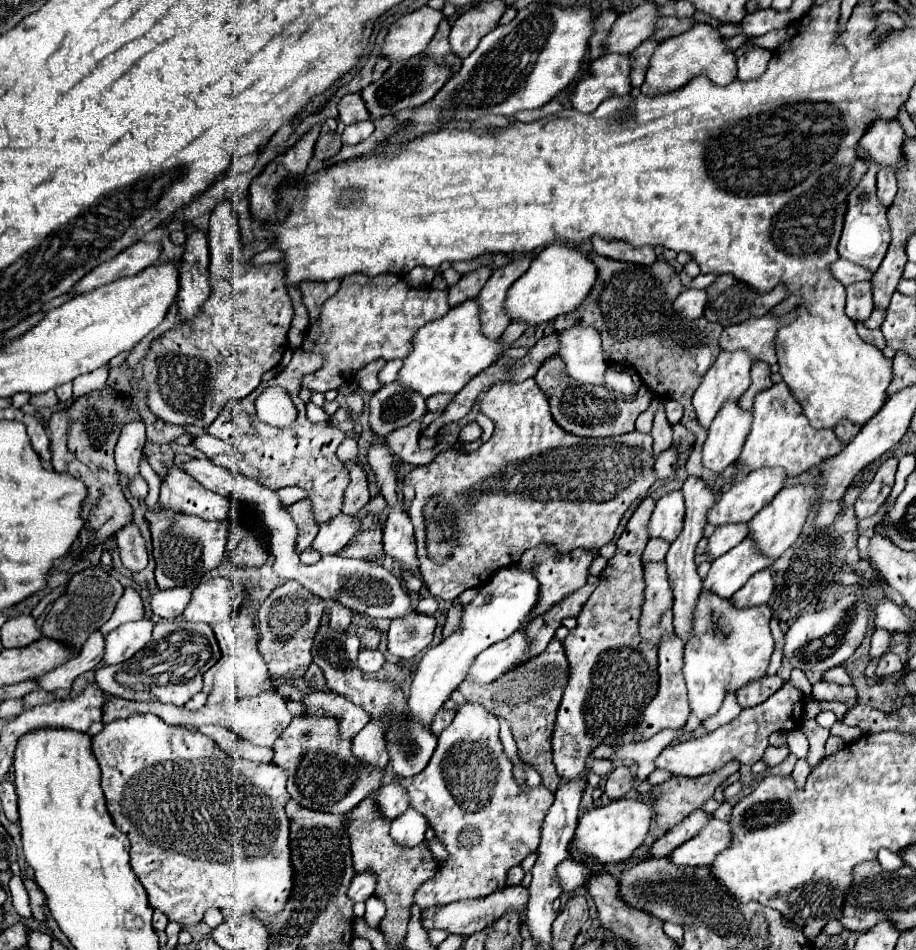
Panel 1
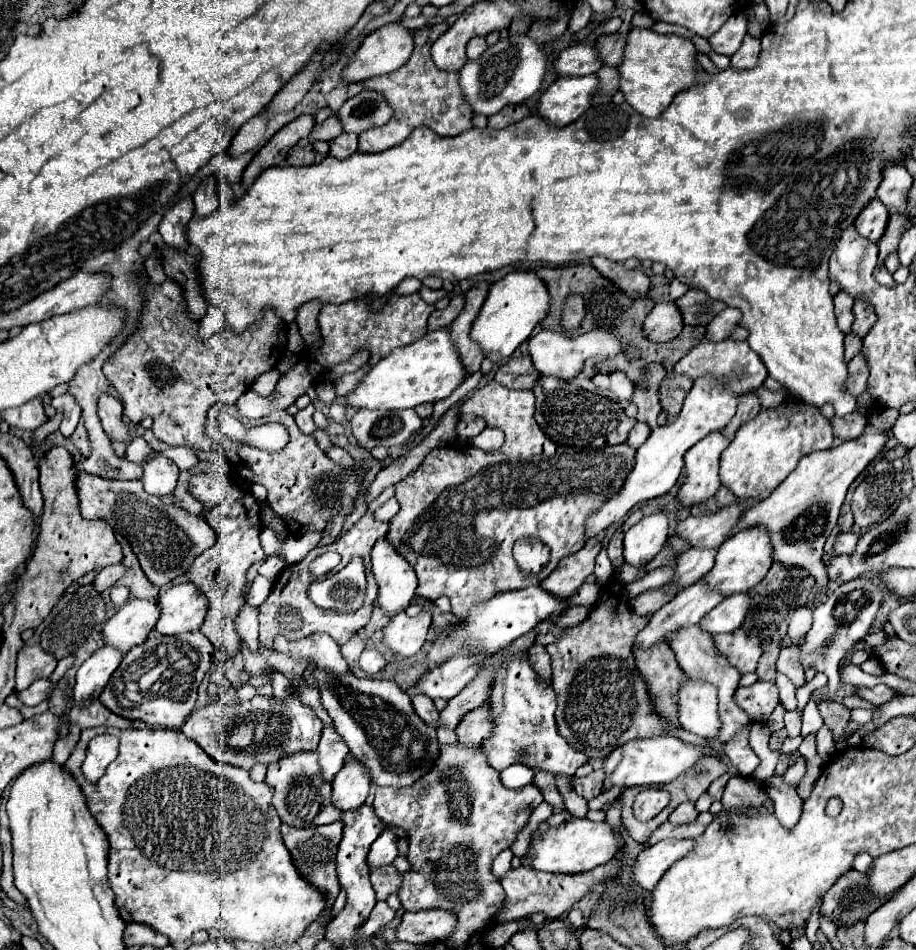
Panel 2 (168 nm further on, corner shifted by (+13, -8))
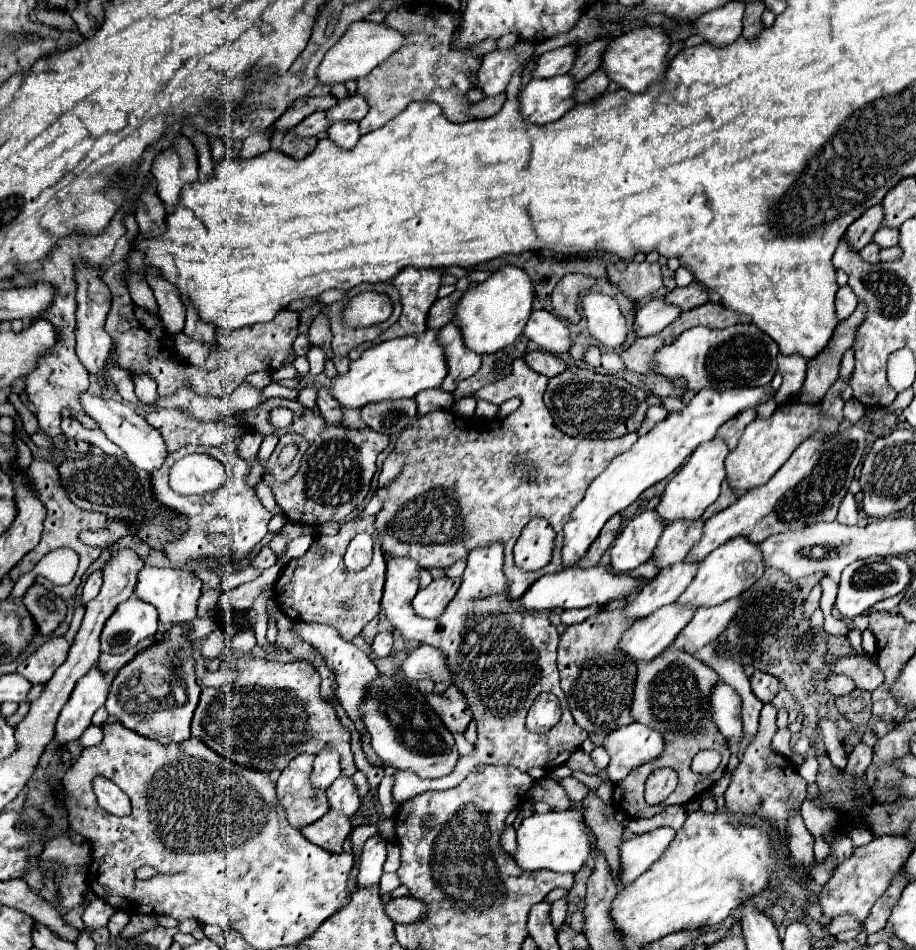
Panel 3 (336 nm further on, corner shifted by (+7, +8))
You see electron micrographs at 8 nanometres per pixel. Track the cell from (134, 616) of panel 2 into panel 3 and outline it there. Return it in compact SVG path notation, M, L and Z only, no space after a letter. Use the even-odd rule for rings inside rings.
M135 596L121 602L105 622L101 634L101 652L123 654L135 648L141 640L155 636L157 608Z

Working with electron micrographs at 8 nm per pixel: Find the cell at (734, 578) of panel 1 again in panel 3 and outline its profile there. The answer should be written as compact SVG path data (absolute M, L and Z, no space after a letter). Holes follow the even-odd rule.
M679 602L667 604L653 614L637 620L621 638L619 648L635 660L651 660L659 656L677 634L691 622L695 608L681 606Z

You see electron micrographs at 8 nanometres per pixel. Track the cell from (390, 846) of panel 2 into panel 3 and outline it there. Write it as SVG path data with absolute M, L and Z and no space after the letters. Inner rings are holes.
M383 834L371 836L361 854L361 864L359 864L359 876L357 876L357 886L373 886L379 884L379 878L383 874L383 864L385 864L385 854L387 854L387 840Z

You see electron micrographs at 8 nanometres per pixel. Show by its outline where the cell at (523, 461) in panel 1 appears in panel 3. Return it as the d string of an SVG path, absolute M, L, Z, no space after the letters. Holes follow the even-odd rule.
M519 358L513 362L511 374L491 382L471 396L500 405L509 398L519 396L521 406L511 416L503 420L473 420L453 414L451 410L435 410L415 420L397 440L395 452L409 452L401 474L383 490L377 492L385 500L383 510L377 514L375 528L381 536L381 548L389 556L411 556L425 570L447 570L457 560L465 560L467 554L475 548L489 548L493 542L503 542L505 564L503 572L509 582L507 596L515 602L529 584L533 584L543 574L551 574L563 568L561 548L563 548L563 526L569 522L571 510L585 496L589 484L599 476L613 458L627 452L637 442L637 432L613 438L613 440L591 440L591 438L573 438L563 434L549 416L549 410L543 404L543 392L547 388L547 378L527 368ZM543 516L551 522L557 532L553 560L537 570L525 572L519 570L513 562L513 546L521 534L521 528L533 518Z

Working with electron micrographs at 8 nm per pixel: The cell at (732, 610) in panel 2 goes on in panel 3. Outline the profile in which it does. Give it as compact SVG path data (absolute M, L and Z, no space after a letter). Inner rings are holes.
M741 596L727 600L723 604L717 604L717 606L697 608L693 620L679 632L673 646L679 650L685 650L689 654L697 652L697 648L701 648L709 640L717 638L731 624L739 606L741 606Z

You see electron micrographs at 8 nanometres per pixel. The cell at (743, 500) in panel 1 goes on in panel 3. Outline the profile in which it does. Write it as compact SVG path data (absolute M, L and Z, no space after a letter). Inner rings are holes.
M703 518L671 522L665 528L665 532L663 532L663 536L653 552L657 566L667 568L667 566L683 560L687 556L687 552L701 540L703 526L705 526Z

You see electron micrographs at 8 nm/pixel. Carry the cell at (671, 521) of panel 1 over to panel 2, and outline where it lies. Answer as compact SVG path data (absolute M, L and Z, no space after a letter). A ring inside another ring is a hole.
M655 512L637 522L623 540L625 562L633 568L641 568L651 562L667 542L667 516Z

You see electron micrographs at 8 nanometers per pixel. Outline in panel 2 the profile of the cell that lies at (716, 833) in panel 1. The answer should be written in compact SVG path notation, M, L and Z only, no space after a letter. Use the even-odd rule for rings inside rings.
M661 840L653 846L647 846L637 856L631 868L633 880L643 890L651 890L667 872L667 868L671 868L673 862L677 862L687 852L691 852L691 848L693 848L693 840Z

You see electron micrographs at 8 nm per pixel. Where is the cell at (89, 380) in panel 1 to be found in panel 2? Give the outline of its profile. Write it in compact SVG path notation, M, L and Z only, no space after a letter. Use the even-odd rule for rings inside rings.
M61 394L57 398L51 398L51 406L55 408L63 408L63 422L59 426L59 432L69 438L73 434L73 430L79 424L79 404L69 396L69 394Z

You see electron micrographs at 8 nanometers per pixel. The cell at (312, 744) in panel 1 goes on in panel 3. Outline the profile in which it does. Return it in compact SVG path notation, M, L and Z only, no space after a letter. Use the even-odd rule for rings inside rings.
M299 754L285 766L277 780L277 796L293 828L313 824L329 810L325 790L311 784L313 760L313 754Z

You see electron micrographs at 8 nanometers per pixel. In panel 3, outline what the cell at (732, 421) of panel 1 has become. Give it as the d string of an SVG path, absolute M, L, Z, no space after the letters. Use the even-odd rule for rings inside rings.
M713 438L695 448L687 464L681 466L681 470L671 478L667 484L665 492L661 494L661 500L657 504L657 512L665 520L665 524L687 518L687 520L697 520L705 512L709 504L713 504L721 492L721 484L725 480L725 456L729 454L727 442L723 438Z

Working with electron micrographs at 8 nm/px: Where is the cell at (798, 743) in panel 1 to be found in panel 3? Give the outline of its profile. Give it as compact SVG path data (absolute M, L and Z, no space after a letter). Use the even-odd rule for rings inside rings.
M807 756L807 758L805 758L805 762L797 766L797 774L799 774L799 776L803 776L803 778L807 780L807 784L811 784L811 782L815 782L817 766L819 766L819 764L817 764L817 760L815 760L813 756Z

